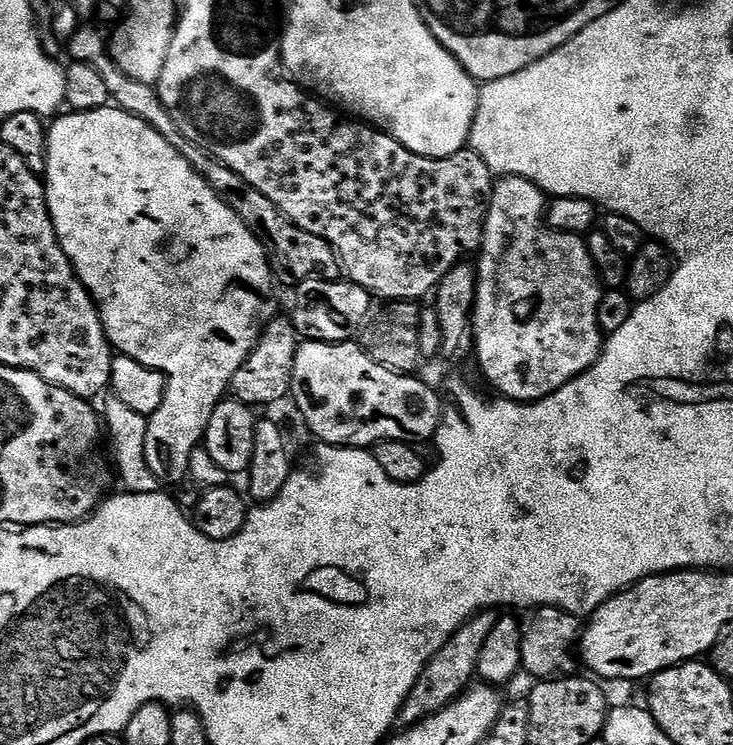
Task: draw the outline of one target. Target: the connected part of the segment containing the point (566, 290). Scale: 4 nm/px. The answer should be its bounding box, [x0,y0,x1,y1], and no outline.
[470,176,605,404]

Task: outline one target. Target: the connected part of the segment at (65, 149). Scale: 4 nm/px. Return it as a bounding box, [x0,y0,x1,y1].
[42,106,277,485]

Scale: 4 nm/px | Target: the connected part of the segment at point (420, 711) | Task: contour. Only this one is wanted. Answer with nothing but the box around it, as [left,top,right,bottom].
[398,611,497,726]

